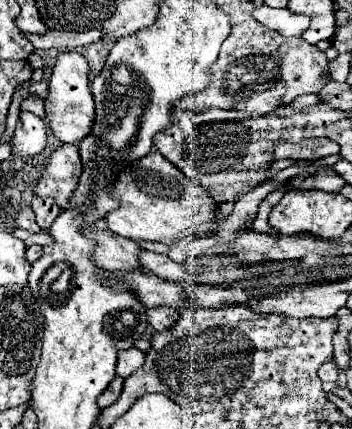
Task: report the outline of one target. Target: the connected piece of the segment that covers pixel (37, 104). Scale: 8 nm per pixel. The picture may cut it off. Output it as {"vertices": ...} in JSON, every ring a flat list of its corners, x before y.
{"vertices":[[31,96,29,100,23,100,23,102,21,102,21,110,29,110,29,112,33,112,33,114,37,114,37,116,43,116,43,114,45,114,43,102,41,102,39,98,35,98,35,96]]}

